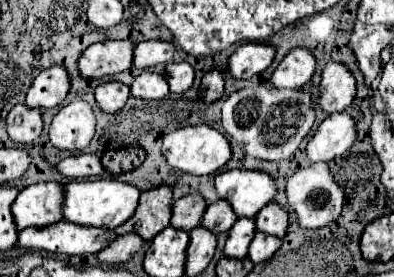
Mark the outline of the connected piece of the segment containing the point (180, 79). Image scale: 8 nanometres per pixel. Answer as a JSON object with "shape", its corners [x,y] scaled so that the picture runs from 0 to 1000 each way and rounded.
{"shape":[[[459,220],[459,227],[424,227],[419,235],[419,278],[424,278],[434,336],[464,336],[464,329],[475,329],[490,307],[495,256],[470,220]]]}

